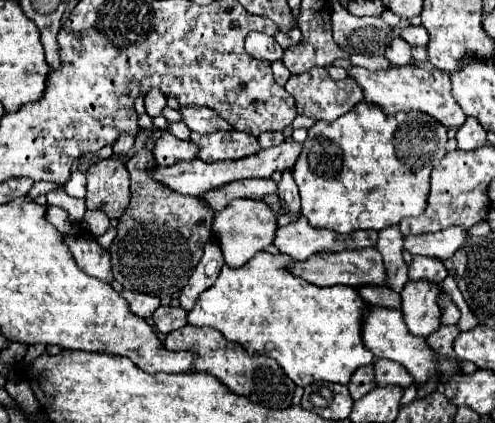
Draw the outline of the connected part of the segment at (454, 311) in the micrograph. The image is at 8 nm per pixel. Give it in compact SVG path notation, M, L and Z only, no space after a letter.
M440 293L438 295L438 305L442 309L442 325L456 325L458 319L460 319L460 311L458 307L454 305L454 301L450 299L448 293Z

